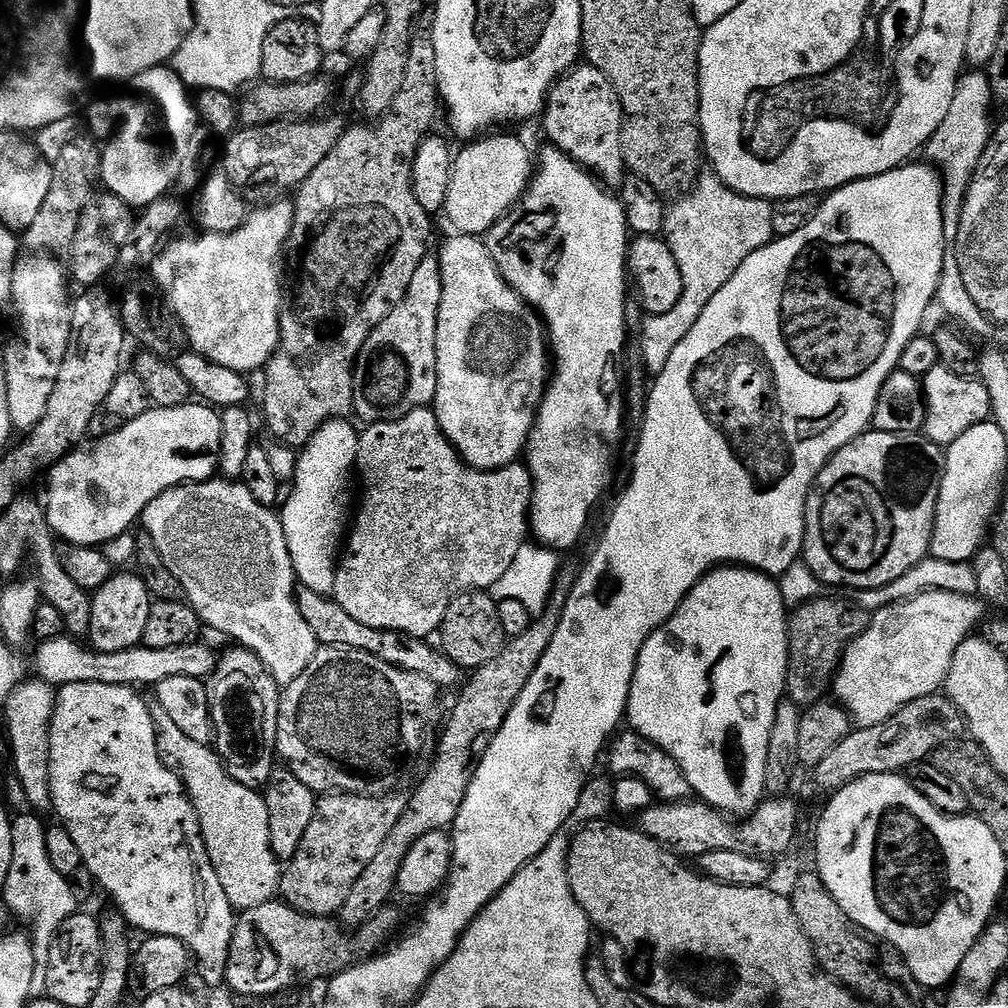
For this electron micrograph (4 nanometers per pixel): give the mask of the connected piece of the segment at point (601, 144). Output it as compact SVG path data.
M584 62L573 68L567 76L557 80L551 94L548 95L548 103L544 105L543 120L544 132L548 135L547 143L551 147L566 153L584 171L591 172L605 189L619 189L626 175L624 151L622 150L624 107L620 105L620 99L614 86L606 78L606 74L602 74L602 70L593 68L591 64Z

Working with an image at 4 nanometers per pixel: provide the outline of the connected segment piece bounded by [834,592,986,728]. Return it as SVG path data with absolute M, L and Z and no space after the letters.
M923 592L921 596L903 600L872 613L870 626L844 651L840 670L834 681L835 699L844 705L844 709L859 727L869 728L886 722L886 718L890 718L898 710L902 710L902 706L918 698L937 695L945 687L950 674L950 662L958 646L962 646L962 642L969 639L971 632L968 631L983 618L984 611L984 601L975 595Z

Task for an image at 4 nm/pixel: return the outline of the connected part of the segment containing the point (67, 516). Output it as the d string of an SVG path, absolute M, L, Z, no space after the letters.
M189 402L177 408L149 408L142 418L134 418L121 423L117 432L112 432L109 436L104 436L93 448L81 446L76 448L66 458L62 458L53 468L48 469L46 479L48 479L48 504L46 503L46 519L49 528L57 537L64 539L65 545L76 544L80 548L95 548L109 544L114 538L118 538L122 533L129 531L132 523L139 521L143 517L147 507L168 488L178 487L180 484L202 483L213 479L217 475L220 467L220 443L222 442L222 422L220 412L217 409L203 402Z

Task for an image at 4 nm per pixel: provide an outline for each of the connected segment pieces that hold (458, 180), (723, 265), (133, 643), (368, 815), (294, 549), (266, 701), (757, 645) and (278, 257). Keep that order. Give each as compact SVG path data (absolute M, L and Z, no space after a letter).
M488 134L455 153L450 190L443 215L462 236L483 237L528 191L534 175L534 156L516 136Z
M711 170L697 176L696 183L677 200L680 201L673 208L671 205L667 209L662 236L678 262L678 270L682 270L682 298L678 298L678 306L674 306L674 310L648 316L643 321L640 354L644 358L643 367L652 374L666 370L666 362L670 362L670 354L674 354L678 342L682 342L682 338L686 338L686 334L694 330L694 322L698 322L698 318L702 318L702 310L706 310L706 302L710 302L710 298L714 298L714 294L718 294L718 290L722 290L722 286L726 286L730 278L734 278L738 266L742 266L742 262L746 262L746 258L750 258L754 250L762 250L762 246L766 246L774 238L773 201L738 194L733 188L723 184Z
M129 572L121 576L120 573L114 574L92 596L92 613L86 640L97 652L121 652L137 647L144 639L146 618L150 618L154 597L139 575Z
M321 795L316 801L314 822L310 822L309 828L306 829L306 835L302 837L302 846L298 846L298 854L294 854L294 858L287 861L286 867L283 869L278 889L283 903L295 908L303 916L335 917L346 902L346 897L350 895L350 886L354 886L354 882L358 882L362 870L366 870L366 866L370 866L370 858L374 858L374 854L378 854L382 842L386 842L386 837L389 836L390 830L394 830L398 818L402 818L402 810L406 810L408 805L408 796L400 795Z
M347 419L342 420L328 420L324 425L321 426L318 431L314 434L314 438L310 438L308 443L304 445L302 451L299 453L300 461L296 464L296 481L293 482L292 488L293 492L289 494L288 501L287 496L286 499L283 501L284 504L284 512L281 511L279 513L279 517L281 520L282 526L285 528L285 536L286 536L286 543L289 546L289 557L293 560L293 570L296 573L297 581L303 587L309 588L310 590L314 590L318 594L322 594L323 596L331 597L332 591L334 590L334 582L336 581L336 565L338 563L338 557L341 555L342 552L342 545L345 543L346 540L346 529L349 527L350 524L350 508L348 512L348 503L353 503L354 496L348 493L348 479L353 479L354 476L354 469L356 466L356 455L358 454L358 450L360 449L360 432L358 431L357 425L355 423L349 422Z
M232 646L217 659L216 671L210 677L210 700L215 705L212 708L211 727L211 731L216 732L214 749L223 760L224 768L230 778L234 778L234 781L241 783L242 786L260 790L272 777L281 695L281 685L277 684L275 678L268 672L267 666L250 649Z
M717 566L711 572L701 578L686 594L686 598L678 606L678 610L660 629L642 646L640 657L634 670L632 689L628 699L628 710L626 720L631 731L642 734L650 742L654 742L686 774L686 782L690 782L693 793L710 808L723 812L732 818L747 818L753 810L765 799L764 783L766 782L766 750L770 750L770 730L773 729L775 711L786 696L786 685L788 683L788 621L790 619L789 609L786 607L779 583L765 572L755 572L752 568L739 566Z
M287 199L257 208L260 208L257 212L256 209L249 211L244 225L233 232L204 232L200 236L184 236L181 240L169 239L150 265L155 287L176 313L187 343L207 360L241 374L263 369L280 347L280 310L286 304L280 268L282 272L288 235L294 222L294 207Z

